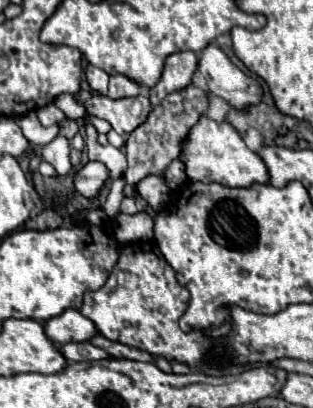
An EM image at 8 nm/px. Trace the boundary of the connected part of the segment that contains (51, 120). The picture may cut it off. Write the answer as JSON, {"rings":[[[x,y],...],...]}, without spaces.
{"rings":[[[50,103],[48,106],[44,106],[44,108],[40,108],[40,110],[38,110],[38,120],[40,120],[40,124],[42,124],[42,126],[60,124],[64,118],[66,118],[66,114],[64,114],[60,108],[56,108],[54,103]]]}

